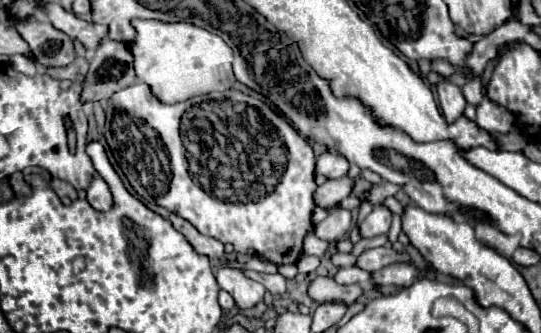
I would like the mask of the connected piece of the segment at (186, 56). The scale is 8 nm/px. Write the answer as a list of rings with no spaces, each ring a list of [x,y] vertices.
[[[133,20],[135,38],[129,42],[133,54],[135,74],[139,80],[149,84],[151,92],[163,104],[177,104],[199,94],[217,90],[229,90],[235,84],[233,76],[233,50],[221,40],[195,24],[165,24],[161,20]]]

